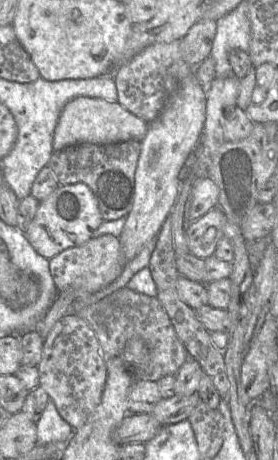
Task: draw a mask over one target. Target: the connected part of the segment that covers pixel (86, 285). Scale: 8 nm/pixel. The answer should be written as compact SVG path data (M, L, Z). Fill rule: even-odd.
M111 234L92 237L84 244L65 249L49 259L49 270L59 292L72 287L86 295L110 285L121 275L124 266L119 239Z

